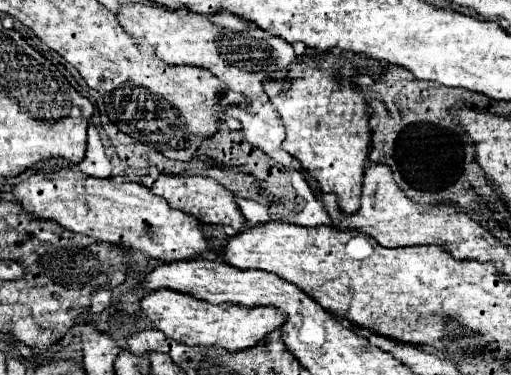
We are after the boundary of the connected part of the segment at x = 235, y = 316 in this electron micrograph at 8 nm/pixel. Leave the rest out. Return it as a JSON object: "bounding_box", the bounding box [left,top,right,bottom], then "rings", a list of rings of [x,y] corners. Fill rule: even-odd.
{"bounding_box":[140,289,282,351],"rings":[[[158,289],[142,297],[140,307],[144,315],[160,329],[166,337],[176,339],[178,343],[192,345],[192,347],[224,347],[226,351],[242,351],[246,347],[254,347],[268,335],[270,331],[282,325],[282,313],[270,307],[246,309],[242,305],[220,303],[212,305],[202,299],[196,299],[186,293],[178,293],[172,289]]]}

